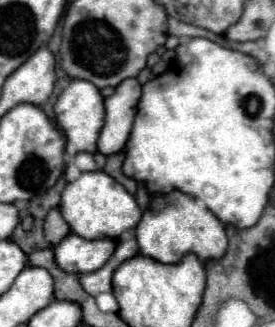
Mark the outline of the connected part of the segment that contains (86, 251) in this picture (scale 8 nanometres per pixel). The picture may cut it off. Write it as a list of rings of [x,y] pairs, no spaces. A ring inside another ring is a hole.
[[[69,234],[55,248],[55,262],[63,272],[87,274],[99,270],[115,250],[115,240],[85,240]]]

